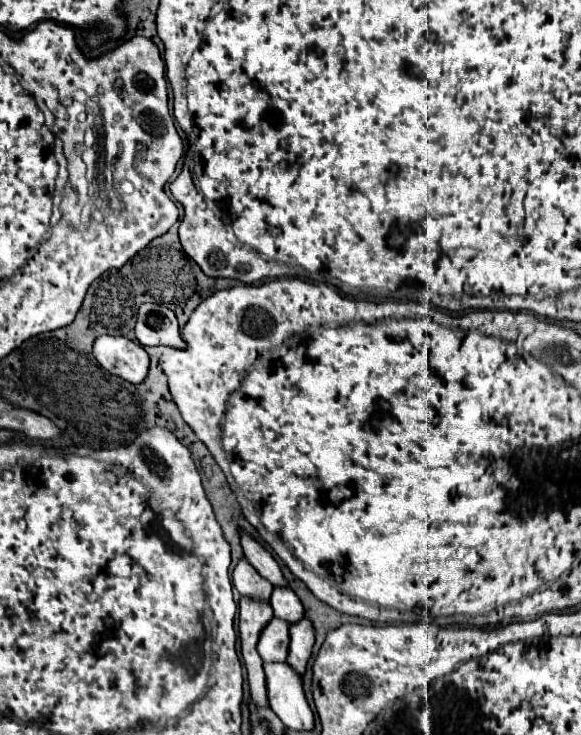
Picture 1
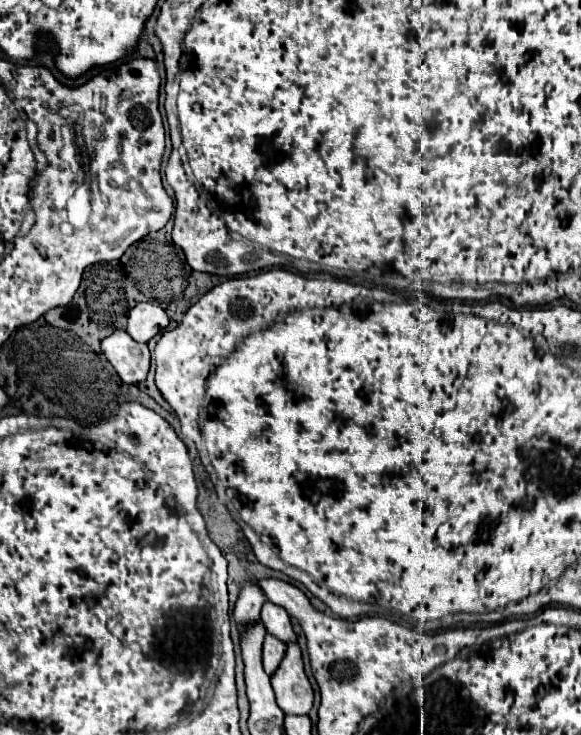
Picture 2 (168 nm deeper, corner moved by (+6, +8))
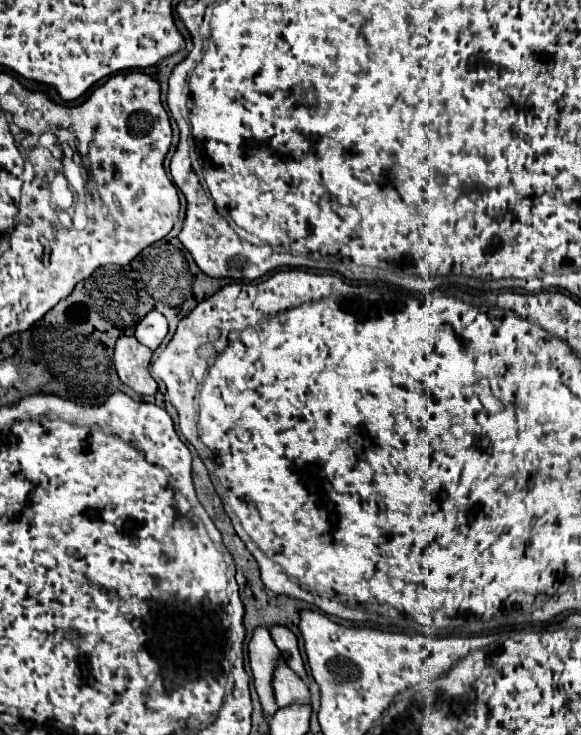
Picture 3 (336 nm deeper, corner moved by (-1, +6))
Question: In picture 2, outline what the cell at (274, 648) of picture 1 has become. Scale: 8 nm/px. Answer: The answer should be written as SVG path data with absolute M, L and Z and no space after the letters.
M265 636L265 642L263 642L263 670L269 676L279 668L285 652L287 652L287 646L283 642L277 642L277 638Z

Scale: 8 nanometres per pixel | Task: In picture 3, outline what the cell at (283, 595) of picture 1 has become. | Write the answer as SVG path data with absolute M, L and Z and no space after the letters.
M282 624L270 626L270 634L272 634L272 640L276 642L280 654L288 660L288 666L290 666L300 678L306 678L304 660L302 660L300 648L298 648L298 638L296 638L296 634L294 634L290 628L282 626Z

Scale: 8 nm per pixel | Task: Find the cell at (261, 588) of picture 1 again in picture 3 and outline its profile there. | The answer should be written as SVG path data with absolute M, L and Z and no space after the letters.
M256 626L248 650L250 650L250 668L252 668L256 692L260 696L264 712L272 716L278 710L278 706L274 702L270 680L272 680L274 662L280 656L280 652L278 652L274 640L270 638L270 632L266 626Z

